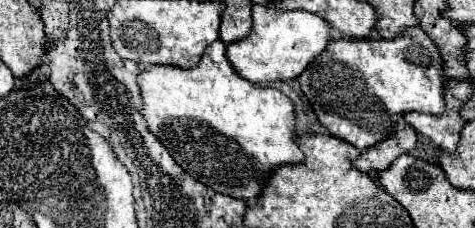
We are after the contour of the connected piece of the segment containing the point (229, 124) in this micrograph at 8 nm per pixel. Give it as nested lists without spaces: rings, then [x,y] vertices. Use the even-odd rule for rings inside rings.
[[[221,40],[207,46],[201,60],[193,68],[177,66],[145,66],[137,76],[137,84],[143,98],[141,114],[149,132],[169,150],[173,160],[195,180],[213,188],[215,192],[235,196],[251,202],[259,196],[267,176],[281,164],[303,162],[303,152],[295,144],[295,116],[293,102],[275,88],[263,88],[251,84],[233,72],[225,56],[225,44]]]

